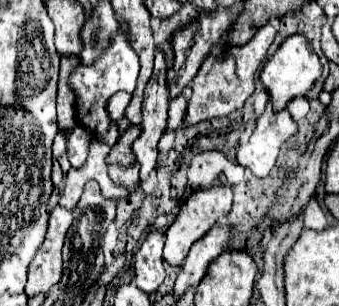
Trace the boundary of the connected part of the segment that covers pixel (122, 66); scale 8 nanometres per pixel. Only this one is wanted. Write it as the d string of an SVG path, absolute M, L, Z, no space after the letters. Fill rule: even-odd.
M117 29L113 35L109 35L107 49L91 65L79 63L71 71L71 75L69 75L69 89L75 93L77 123L81 127L85 127L95 137L105 135L109 131L109 125L111 125L111 119L109 119L109 113L107 113L107 101L109 101L109 97L115 95L117 91L133 93L137 75L139 75L137 55L131 49L125 33L121 29Z

